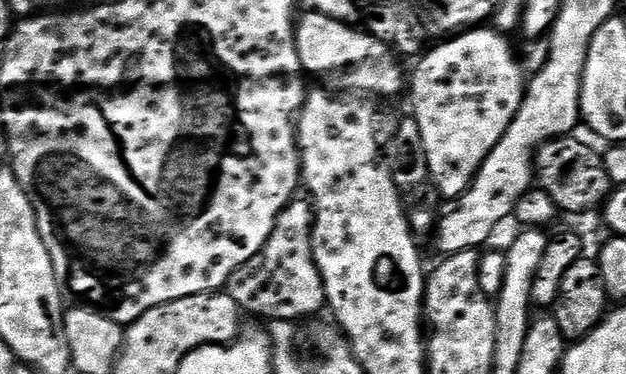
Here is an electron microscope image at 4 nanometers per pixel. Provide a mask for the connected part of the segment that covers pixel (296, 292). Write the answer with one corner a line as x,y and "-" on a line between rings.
297,196
278,216
270,240
242,268
230,276
226,292
240,305
245,315
253,314
263,320
287,318
308,320
326,306
324,281
312,251
312,223
314,206
307,197

